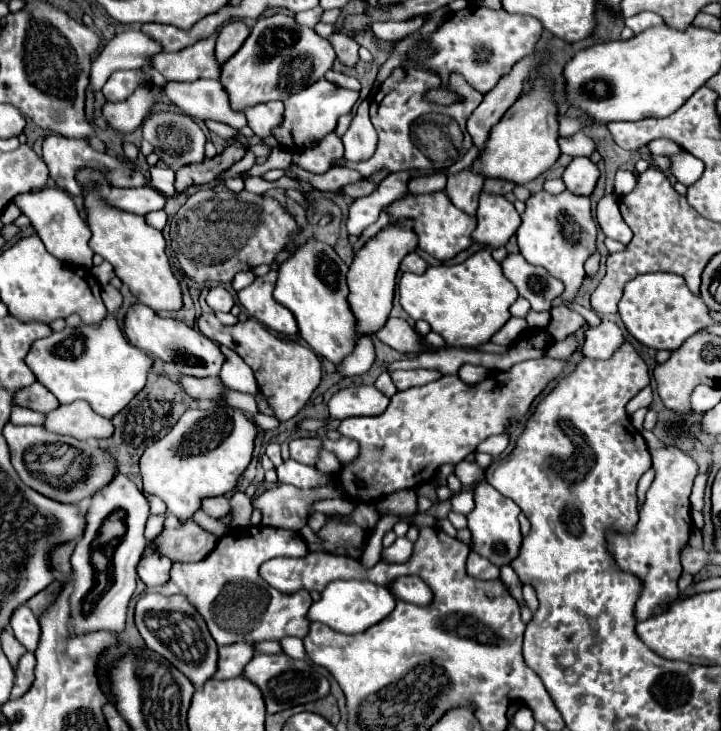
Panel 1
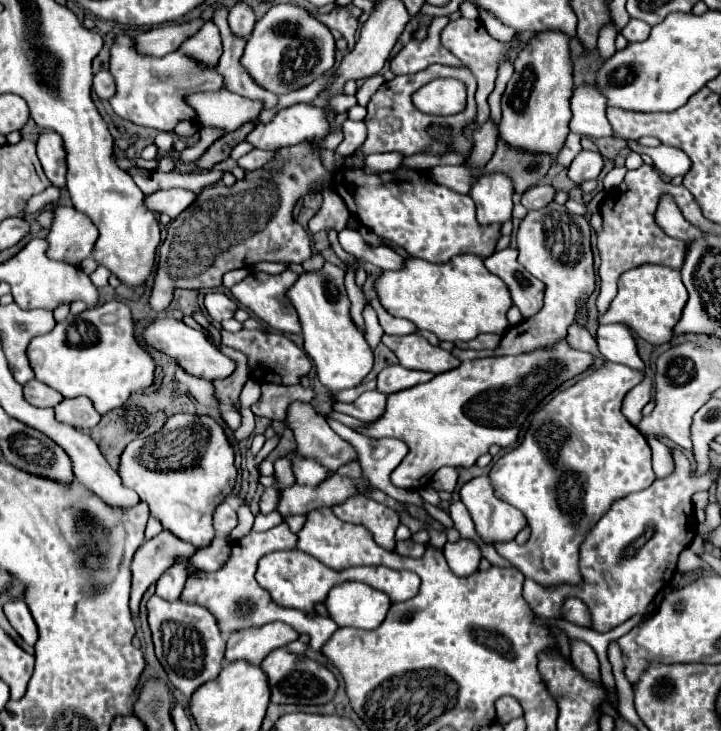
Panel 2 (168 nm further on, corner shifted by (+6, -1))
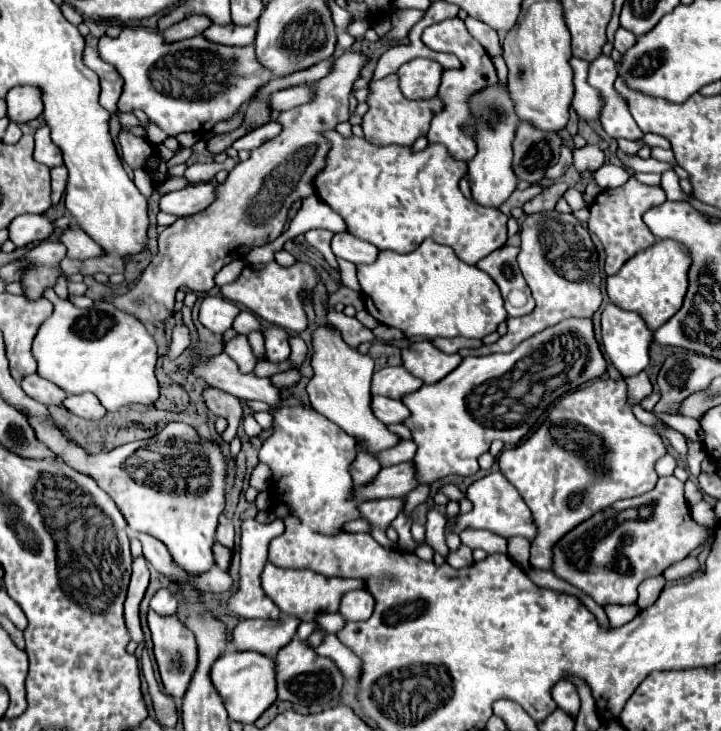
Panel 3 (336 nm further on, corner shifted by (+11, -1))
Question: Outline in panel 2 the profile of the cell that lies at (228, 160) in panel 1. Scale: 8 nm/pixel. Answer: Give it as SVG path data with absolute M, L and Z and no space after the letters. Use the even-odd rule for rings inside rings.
M247 122L247 124L243 124L241 128L237 128L235 132L227 132L225 136L221 136L221 138L219 138L217 142L213 142L213 144L207 148L207 152L197 160L197 166L199 166L201 170L209 170L209 168L213 168L217 162L227 160L229 154L231 154L231 150L233 150L233 146L239 144L239 142L243 142L245 136L247 136L255 126L257 126L257 122Z

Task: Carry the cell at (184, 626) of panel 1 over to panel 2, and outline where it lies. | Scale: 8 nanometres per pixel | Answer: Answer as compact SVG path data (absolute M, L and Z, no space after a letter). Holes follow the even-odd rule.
M151 596L147 602L149 610L149 626L153 632L155 654L165 668L169 682L183 694L191 696L201 684L213 680L223 664L225 654L225 638L219 632L215 616L199 604L177 602L169 604L159 596Z

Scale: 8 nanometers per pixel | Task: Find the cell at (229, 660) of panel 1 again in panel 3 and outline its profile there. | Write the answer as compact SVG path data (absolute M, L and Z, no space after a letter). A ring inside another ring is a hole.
M282 614L280 620L240 620L230 632L230 642L236 650L254 650L268 658L286 646L298 628L300 620Z

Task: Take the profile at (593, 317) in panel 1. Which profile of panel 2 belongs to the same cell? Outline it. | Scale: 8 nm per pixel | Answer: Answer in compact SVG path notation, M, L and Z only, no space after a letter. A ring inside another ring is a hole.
M643 264L621 274L619 292L609 310L599 319L599 324L623 322L629 324L639 338L651 344L665 344L673 338L673 324L681 318L685 302L687 290L681 282L679 270L661 264Z

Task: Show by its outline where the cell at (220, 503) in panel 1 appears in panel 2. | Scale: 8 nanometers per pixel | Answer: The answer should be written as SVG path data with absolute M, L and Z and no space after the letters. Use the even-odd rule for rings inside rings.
M223 502L221 506L217 506L213 520L215 520L217 536L229 536L231 530L237 526L237 512L227 502Z

